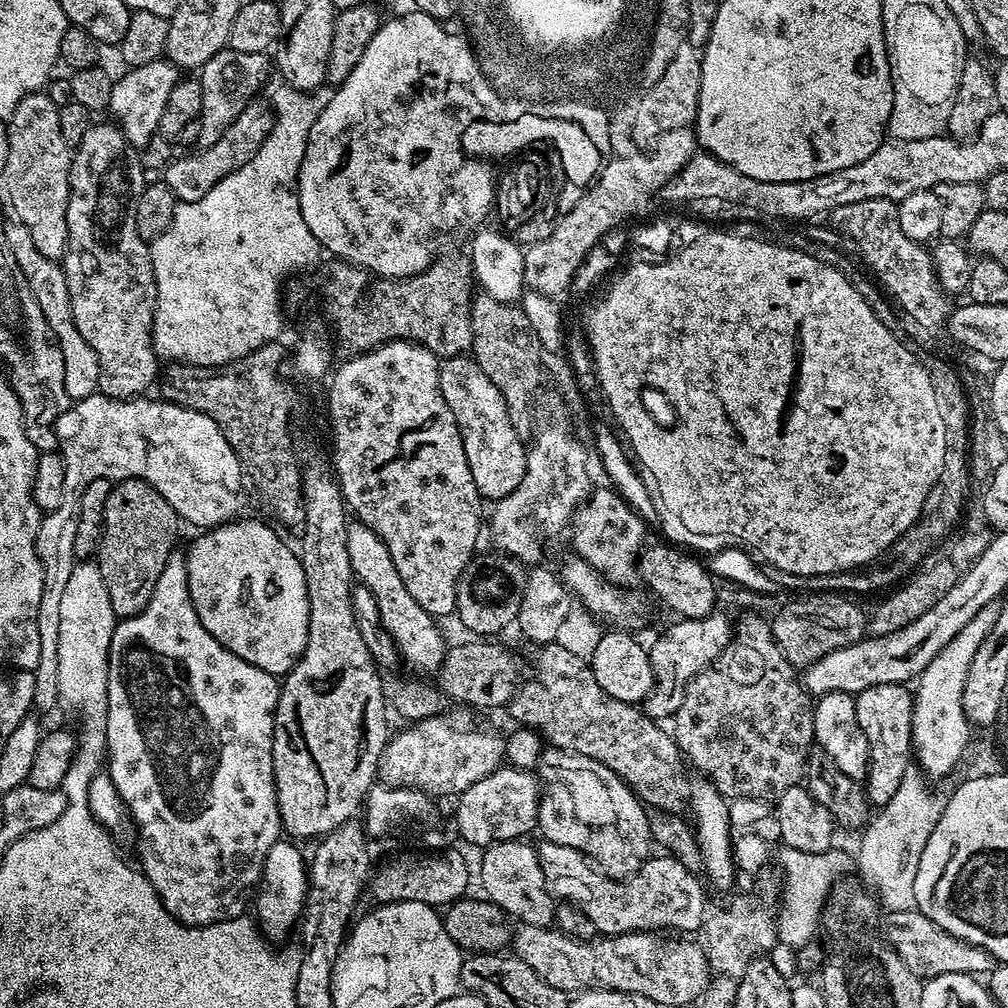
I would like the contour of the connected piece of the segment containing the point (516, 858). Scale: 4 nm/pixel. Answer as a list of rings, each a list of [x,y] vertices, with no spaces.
[[[521,839],[500,840],[487,845],[480,860],[480,884],[484,887],[483,895],[513,921],[546,928],[555,921],[558,904],[548,891],[535,847],[524,843]]]

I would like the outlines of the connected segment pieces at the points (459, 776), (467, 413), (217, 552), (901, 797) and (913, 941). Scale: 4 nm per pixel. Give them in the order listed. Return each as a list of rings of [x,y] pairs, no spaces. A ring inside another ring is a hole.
[[[439,715],[404,726],[400,733],[393,735],[384,747],[378,765],[378,780],[381,785],[390,788],[414,788],[425,794],[432,792],[453,792],[459,794],[474,782],[480,782],[491,772],[501,767],[504,760],[504,740],[492,732],[479,732],[476,728],[455,728],[448,720],[439,720]]]
[[[467,355],[447,357],[440,365],[440,389],[446,398],[446,406],[455,414],[466,450],[466,462],[470,462],[470,474],[474,474],[474,486],[478,486],[485,501],[495,502],[518,490],[518,482],[526,474],[528,453],[525,441],[518,438],[506,410],[500,388],[486,378],[475,359]]]
[[[237,519],[199,533],[200,537],[186,548],[188,593],[194,610],[206,630],[226,650],[238,658],[283,678],[300,661],[308,641],[310,602],[306,590],[306,574],[300,557],[266,524],[258,520]]]
[[[910,770],[902,778],[898,794],[869,819],[862,832],[860,872],[884,895],[884,904],[888,908],[916,908],[914,880],[918,878],[918,862],[922,862],[922,850],[926,850],[926,842],[930,842],[930,834],[944,813],[945,801],[932,796],[924,783],[923,772]]]
[[[919,910],[907,913],[908,924],[892,928],[886,937],[887,943],[903,956],[906,966],[915,976],[931,978],[942,974],[987,974],[997,967],[998,961],[982,946],[974,946],[935,924]]]

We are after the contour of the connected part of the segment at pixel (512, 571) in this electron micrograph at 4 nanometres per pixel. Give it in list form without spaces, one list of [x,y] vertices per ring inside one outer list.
[[[503,554],[473,559],[460,578],[460,587],[456,590],[455,615],[466,622],[466,626],[480,638],[492,638],[509,623],[515,621],[522,594],[524,593],[525,565]]]

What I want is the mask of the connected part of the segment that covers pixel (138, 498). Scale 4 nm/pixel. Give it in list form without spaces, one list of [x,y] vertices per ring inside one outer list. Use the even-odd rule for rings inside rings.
[[[141,480],[113,483],[112,493],[110,498],[106,498],[104,507],[104,531],[98,541],[98,563],[116,617],[136,616],[146,610],[158,586],[158,578],[162,578],[162,570],[177,547],[176,531],[180,526],[182,519],[174,506],[170,506],[154,486]]]

